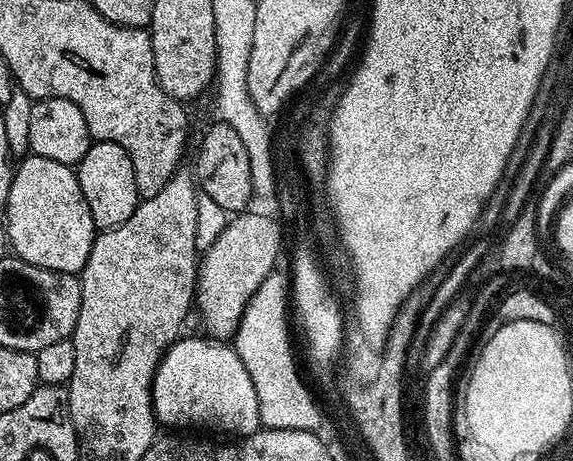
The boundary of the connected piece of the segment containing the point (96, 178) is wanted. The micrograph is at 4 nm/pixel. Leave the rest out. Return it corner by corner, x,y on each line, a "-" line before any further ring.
92,142
85,157
77,165
77,174
81,193
85,193
85,201
89,205
89,213
93,217
96,228
116,227
129,217
140,205
137,177
133,177
133,161
129,161
129,153
116,143

